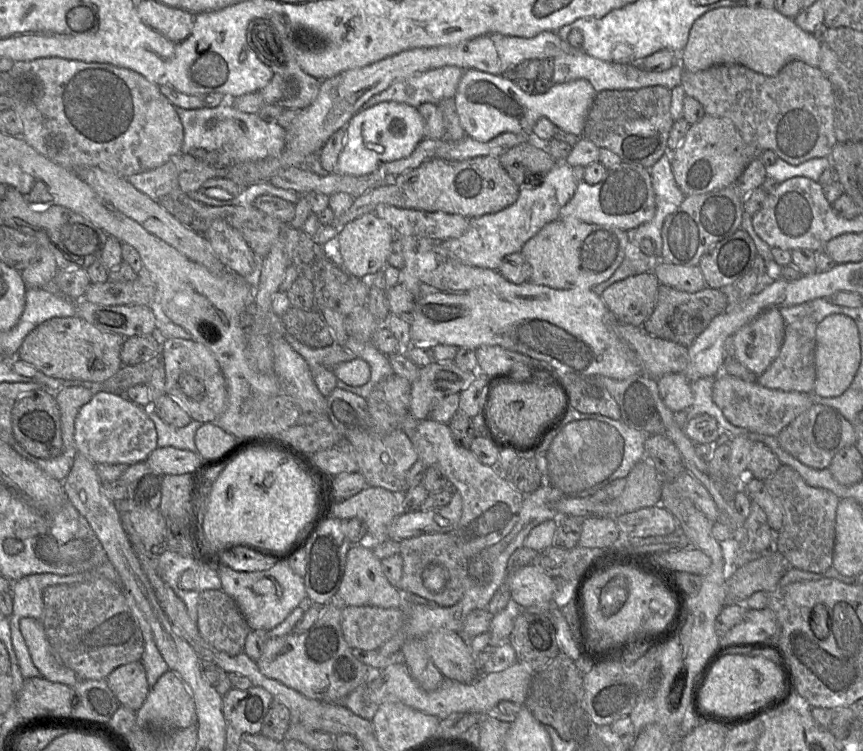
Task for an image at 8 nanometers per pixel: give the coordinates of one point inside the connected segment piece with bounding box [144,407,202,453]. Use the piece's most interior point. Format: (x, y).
(183, 438)

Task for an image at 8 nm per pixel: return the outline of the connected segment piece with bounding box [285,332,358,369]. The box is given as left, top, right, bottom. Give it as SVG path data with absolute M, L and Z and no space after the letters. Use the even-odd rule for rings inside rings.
M287 332L285 334L285 339L291 347L307 361L309 366L323 365L332 369L342 362L350 361L358 357L356 354L349 352L344 347L335 344L335 342L328 347L311 348L297 341Z

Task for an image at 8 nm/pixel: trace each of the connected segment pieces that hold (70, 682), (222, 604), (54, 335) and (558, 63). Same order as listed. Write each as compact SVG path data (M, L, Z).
M25 618L20 622L20 629L32 662L41 676L51 682L73 687L79 678L73 670L64 666L54 655L42 620Z
M214 589L199 595L197 626L207 642L229 655L243 652L251 630L235 601L223 590Z
M78 316L52 318L24 338L17 357L51 378L103 383L123 366L120 351L124 341L121 335L100 331Z
M582 50L573 51L552 59L553 84L562 84L578 79L588 80L594 90L599 93L605 90L632 90L645 87L662 86L672 89L681 84L681 76L684 71L681 65L675 64L666 71L645 71L631 64L616 64L606 62L585 54Z

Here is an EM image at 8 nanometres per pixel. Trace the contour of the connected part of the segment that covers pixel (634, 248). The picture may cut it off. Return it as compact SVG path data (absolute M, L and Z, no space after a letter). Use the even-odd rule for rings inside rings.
M628 240L621 264L608 280L595 285L591 290L600 296L611 284L632 275L652 271L654 267L654 260L641 252L639 245Z

